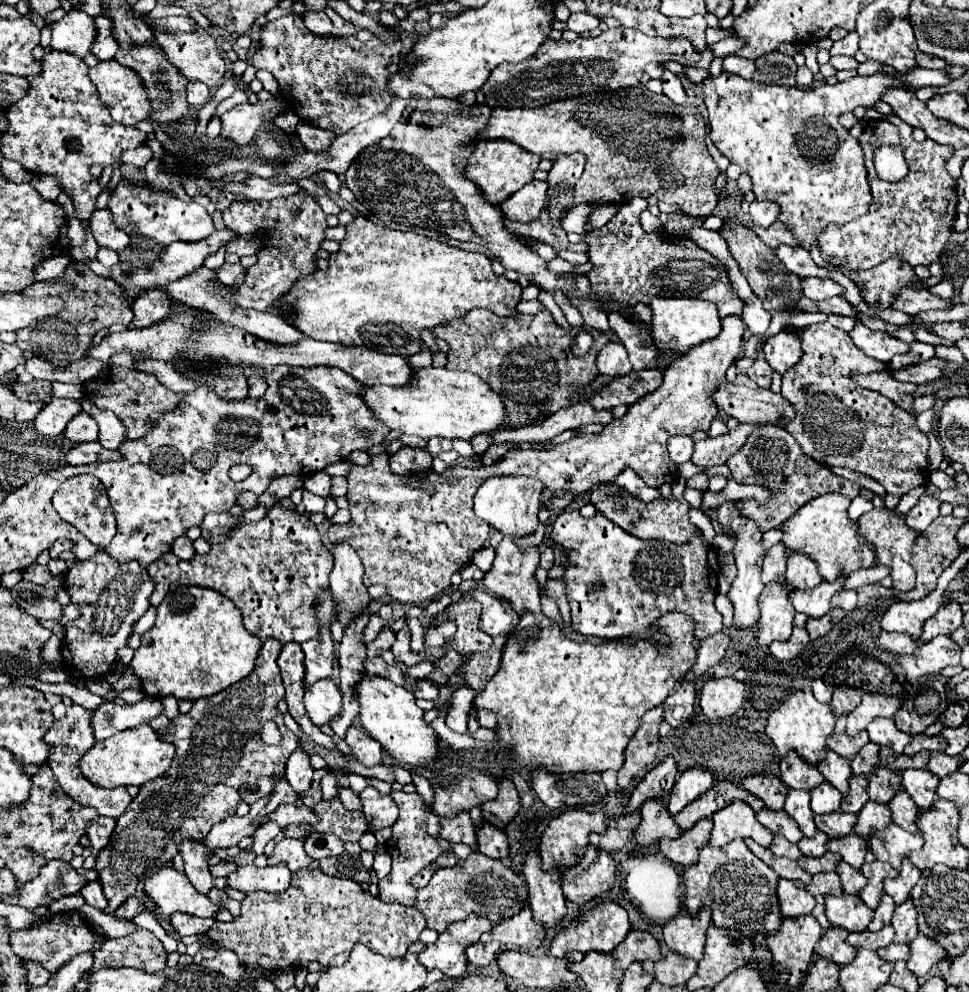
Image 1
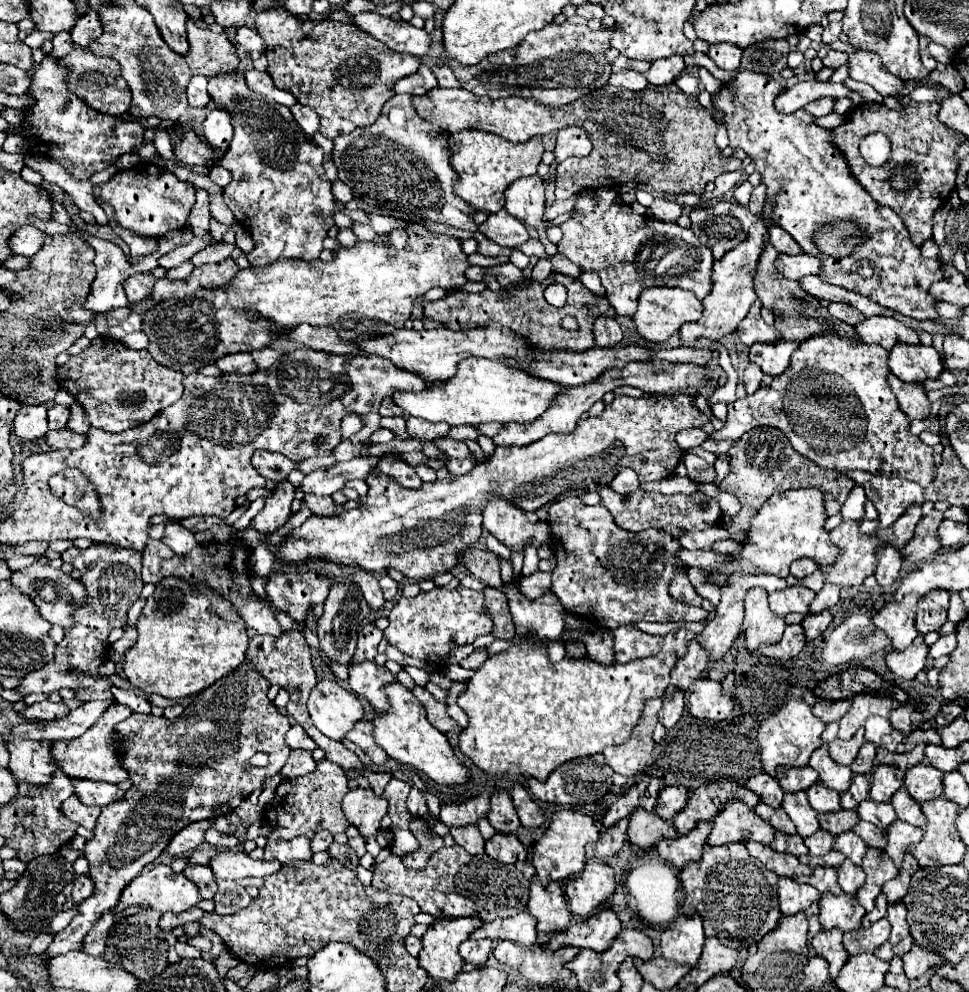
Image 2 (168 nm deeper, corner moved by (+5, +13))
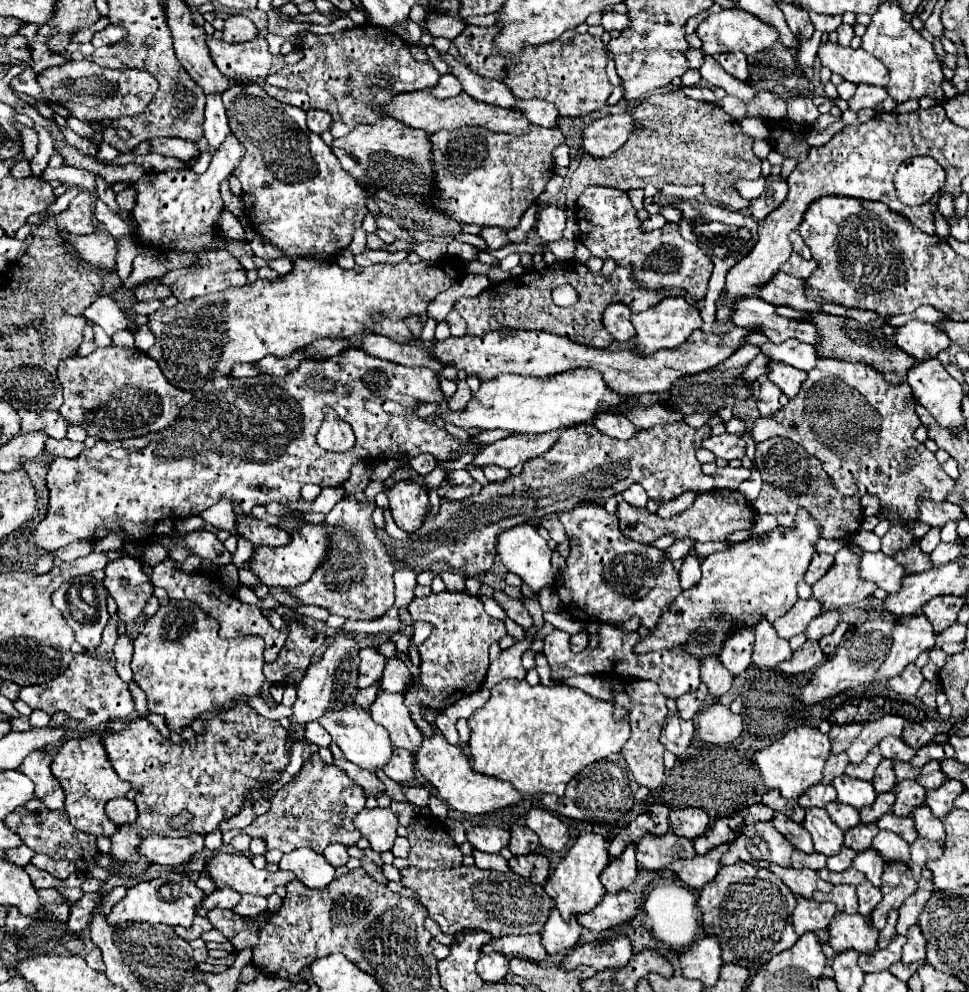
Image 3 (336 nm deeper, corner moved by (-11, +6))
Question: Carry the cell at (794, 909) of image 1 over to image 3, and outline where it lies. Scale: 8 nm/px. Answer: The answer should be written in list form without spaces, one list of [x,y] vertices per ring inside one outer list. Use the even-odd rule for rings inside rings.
[[[798,899],[798,905],[794,909],[792,921],[794,921],[794,929],[798,935],[804,935],[808,931],[816,931],[822,927],[828,927],[830,919],[836,913],[836,905],[834,903],[818,903],[814,899]]]

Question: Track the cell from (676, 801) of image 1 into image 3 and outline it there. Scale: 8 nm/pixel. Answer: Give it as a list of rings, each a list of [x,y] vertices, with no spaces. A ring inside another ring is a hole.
[[[688,807],[688,809],[676,809],[670,811],[670,827],[676,835],[682,835],[686,839],[694,839],[702,835],[708,829],[708,813],[700,807]]]

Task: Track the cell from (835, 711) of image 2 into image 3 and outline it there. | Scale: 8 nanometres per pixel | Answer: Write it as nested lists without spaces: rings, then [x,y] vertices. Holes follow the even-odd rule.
[[[838,723],[832,725],[830,729],[830,741],[832,741],[832,753],[846,751],[852,743],[852,739],[860,733],[862,725],[860,723],[848,723],[848,727],[840,727]]]

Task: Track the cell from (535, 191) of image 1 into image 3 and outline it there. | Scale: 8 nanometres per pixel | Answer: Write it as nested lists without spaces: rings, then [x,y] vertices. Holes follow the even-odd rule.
[[[550,205],[544,211],[540,211],[538,215],[538,235],[544,241],[560,241],[562,239],[562,231],[564,231],[564,223],[566,223],[566,215],[564,209]]]

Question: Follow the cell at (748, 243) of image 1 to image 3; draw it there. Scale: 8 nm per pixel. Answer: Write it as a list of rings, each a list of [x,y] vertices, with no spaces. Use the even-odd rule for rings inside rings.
[[[824,311],[808,313],[808,319],[800,319],[800,321],[806,321],[806,323],[812,323],[818,327],[820,343],[816,343],[814,347],[816,347],[816,355],[820,355],[820,357],[836,357],[836,359],[844,359],[844,361],[868,363],[868,365],[880,369],[890,383],[900,383],[902,379],[906,379],[908,369],[916,365],[916,359],[912,359],[910,355],[900,351],[896,347],[896,343],[892,341],[892,337],[884,335],[882,329],[876,329],[872,325],[864,325],[864,323],[858,323],[858,321],[846,319],[846,317],[834,317]]]

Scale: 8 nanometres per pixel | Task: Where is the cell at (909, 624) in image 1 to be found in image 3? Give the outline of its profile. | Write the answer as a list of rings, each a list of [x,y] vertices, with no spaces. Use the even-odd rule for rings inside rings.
[[[916,615],[916,617],[908,619],[906,623],[894,625],[894,629],[892,629],[892,649],[890,649],[886,661],[882,663],[880,671],[878,671],[878,679],[888,679],[888,677],[898,675],[908,663],[914,663],[916,657],[918,657],[924,649],[934,647],[934,641],[936,641],[936,637],[934,637],[932,625],[928,623],[928,617],[926,617],[926,615]]]

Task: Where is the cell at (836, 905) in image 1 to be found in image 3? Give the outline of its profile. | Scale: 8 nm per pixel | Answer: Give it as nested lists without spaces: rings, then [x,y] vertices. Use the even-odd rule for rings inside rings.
[[[838,911],[832,917],[828,931],[830,931],[830,945],[834,947],[836,953],[842,953],[846,949],[856,949],[858,953],[876,951],[878,929],[872,927],[870,917],[864,917],[860,913],[844,915],[842,911]]]

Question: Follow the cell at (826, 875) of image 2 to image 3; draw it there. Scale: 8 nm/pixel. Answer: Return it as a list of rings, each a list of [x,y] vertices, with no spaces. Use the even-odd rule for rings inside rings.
[[[834,885],[830,893],[818,891],[814,895],[816,901],[832,901],[838,911],[844,913],[856,913],[858,911],[858,899],[856,899],[856,887],[852,885]]]

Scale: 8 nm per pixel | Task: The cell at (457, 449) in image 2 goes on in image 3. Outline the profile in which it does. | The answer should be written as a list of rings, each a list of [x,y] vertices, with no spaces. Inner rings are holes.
[[[486,465],[486,467],[484,467],[484,475],[486,475],[488,481],[502,481],[502,479],[506,479],[510,473],[508,473],[508,469],[502,469],[502,467],[498,467],[498,465]]]

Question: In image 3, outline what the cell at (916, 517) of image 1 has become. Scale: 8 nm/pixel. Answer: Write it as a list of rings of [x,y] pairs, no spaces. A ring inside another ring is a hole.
[[[916,539],[916,543],[912,543],[912,547],[908,547],[908,551],[898,551],[896,559],[900,559],[900,563],[906,567],[908,573],[922,573],[922,571],[932,569],[930,555],[922,553],[922,549],[920,549],[920,539]]]

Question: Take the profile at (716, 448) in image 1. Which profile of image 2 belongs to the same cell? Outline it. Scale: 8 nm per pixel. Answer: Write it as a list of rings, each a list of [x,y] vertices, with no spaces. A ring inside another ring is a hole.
[[[832,334],[814,336],[796,348],[790,368],[786,368],[782,376],[776,376],[770,388],[760,388],[752,396],[728,404],[728,418],[724,428],[720,432],[712,432],[712,438],[738,440],[752,428],[772,426],[786,434],[798,454],[820,464],[824,470],[836,470],[842,474],[848,470],[864,470],[870,474],[900,476],[918,482],[922,488],[928,488],[936,478],[936,464],[932,460],[934,452],[930,446],[920,442],[918,436],[908,432],[910,418],[904,416],[896,404],[896,396],[886,382],[888,372],[888,352],[876,344],[848,344],[848,340],[840,340],[840,336]]]

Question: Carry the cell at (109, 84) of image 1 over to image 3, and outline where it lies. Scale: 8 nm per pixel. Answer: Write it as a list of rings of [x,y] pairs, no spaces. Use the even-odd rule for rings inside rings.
[[[86,59],[68,61],[60,67],[50,67],[42,71],[38,83],[48,101],[66,107],[74,117],[82,121],[114,121],[124,115],[140,115],[158,89],[156,79],[148,71],[112,71]]]

